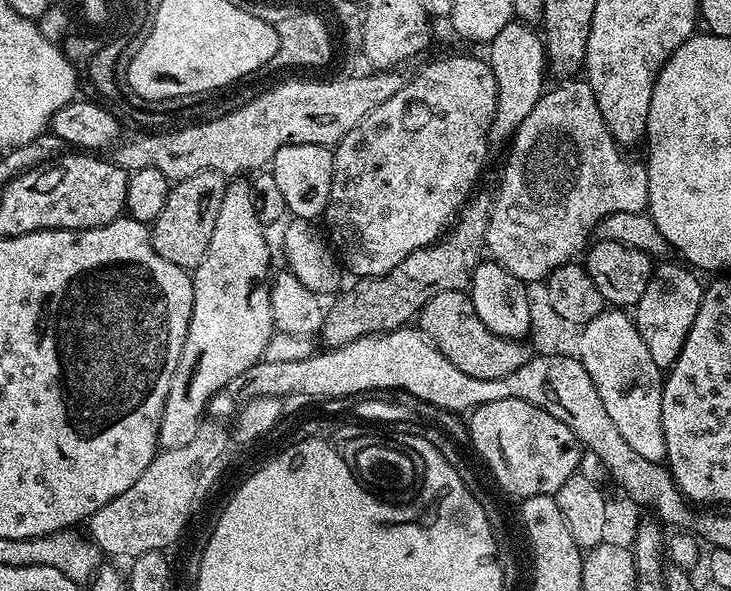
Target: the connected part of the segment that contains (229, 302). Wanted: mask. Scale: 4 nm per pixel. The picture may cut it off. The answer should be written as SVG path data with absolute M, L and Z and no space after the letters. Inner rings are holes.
M232 178L224 185L222 207L218 210L218 222L214 222L214 234L210 234L210 246L206 250L206 258L191 273L194 302L188 323L186 342L182 346L182 354L178 358L178 366L174 370L174 378L170 378L170 394L166 394L166 406L162 406L160 419L161 449L186 446L190 438L194 438L196 429L202 423L208 403L217 393L223 393L231 380L239 381L250 366L259 364L268 343L274 337L272 311L270 310L270 271L268 263L272 260L272 252L268 249L266 226L254 214L254 198L251 187L243 184L243 179Z

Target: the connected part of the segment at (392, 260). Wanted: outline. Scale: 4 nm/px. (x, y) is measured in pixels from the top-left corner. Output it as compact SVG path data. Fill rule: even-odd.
M444 56L430 61L420 76L413 80L411 77L394 98L386 98L382 106L366 114L366 118L335 145L330 198L322 224L331 247L342 257L343 267L347 271L349 268L353 277L381 276L394 270L406 254L436 243L457 219L460 209L473 195L476 179L488 158L488 131L490 122L494 122L497 98L494 70L487 59Z

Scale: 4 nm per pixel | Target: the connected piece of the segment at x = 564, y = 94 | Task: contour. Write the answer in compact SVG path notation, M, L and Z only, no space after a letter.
M568 78L557 84L560 84L557 88L549 87L534 110L526 114L522 126L518 126L510 141L508 161L500 176L500 189L494 192L486 230L487 255L510 270L514 278L525 282L547 281L555 268L575 261L579 257L576 255L585 251L595 233L596 223L602 218L619 212L642 212L650 204L645 161L631 160L620 153L623 152L621 145L606 126L587 79Z

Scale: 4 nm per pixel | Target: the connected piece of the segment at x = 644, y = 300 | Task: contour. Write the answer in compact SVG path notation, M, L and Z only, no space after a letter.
M664 264L661 268L659 265L642 298L634 305L636 329L642 334L642 342L646 342L646 350L650 350L650 358L654 358L661 370L671 368L678 354L682 354L686 334L690 334L694 318L698 318L698 306L704 297L705 285L700 284L701 277L691 267L680 264Z

